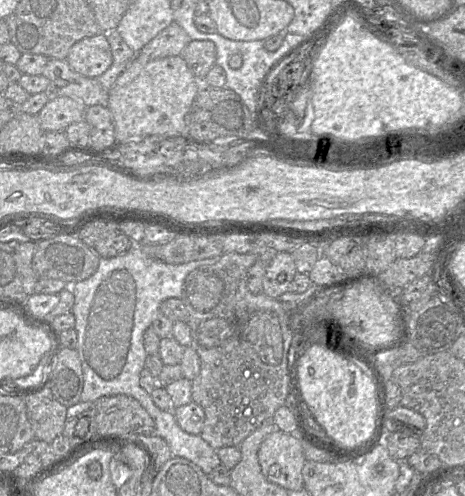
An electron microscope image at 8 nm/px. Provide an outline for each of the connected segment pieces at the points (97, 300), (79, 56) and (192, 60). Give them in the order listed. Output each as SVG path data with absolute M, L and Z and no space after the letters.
M135 246L122 255L100 258L92 276L70 285L74 295L71 313L75 317L76 350L83 371L81 401L95 402L102 396L117 394L135 398L154 420L155 433L166 441L172 457L188 459L207 475L221 463L217 451L200 435L185 432L172 410L162 410L156 406L151 395L140 386L140 373L147 356L143 335L159 313L160 304L168 298L180 299L187 275L200 266L215 263L219 258L168 264L147 256Z
M107 33L84 38L70 49L66 62L78 74L87 78L98 78L112 65L112 51Z
M192 40L180 56L196 79L203 84L206 75L216 64L216 47L211 41Z

